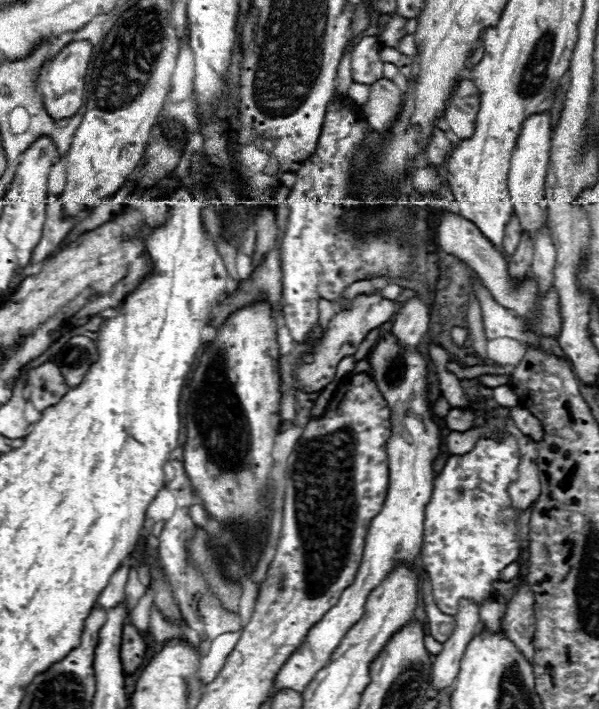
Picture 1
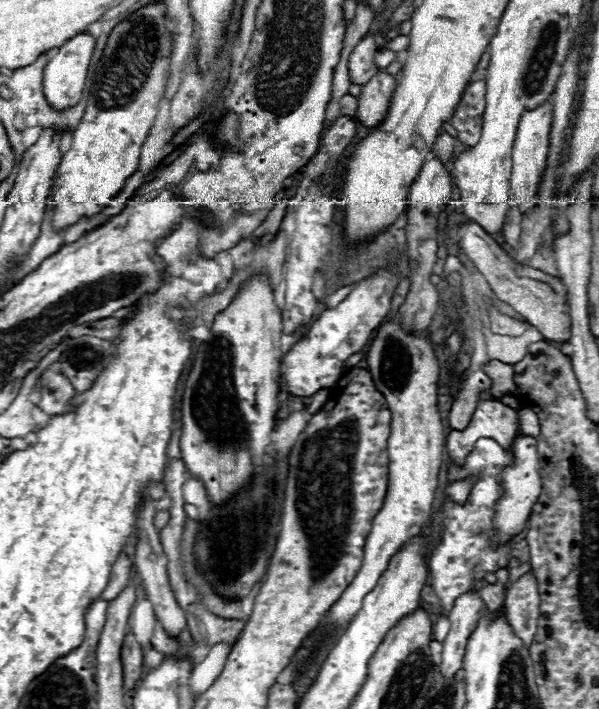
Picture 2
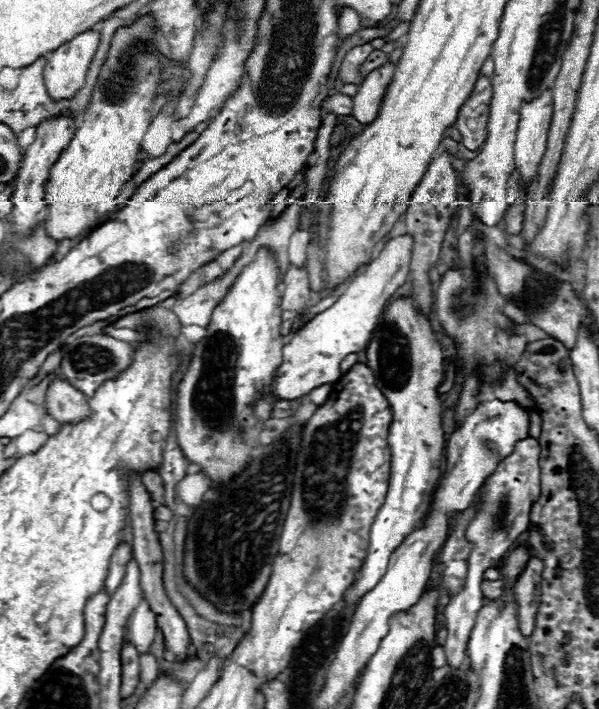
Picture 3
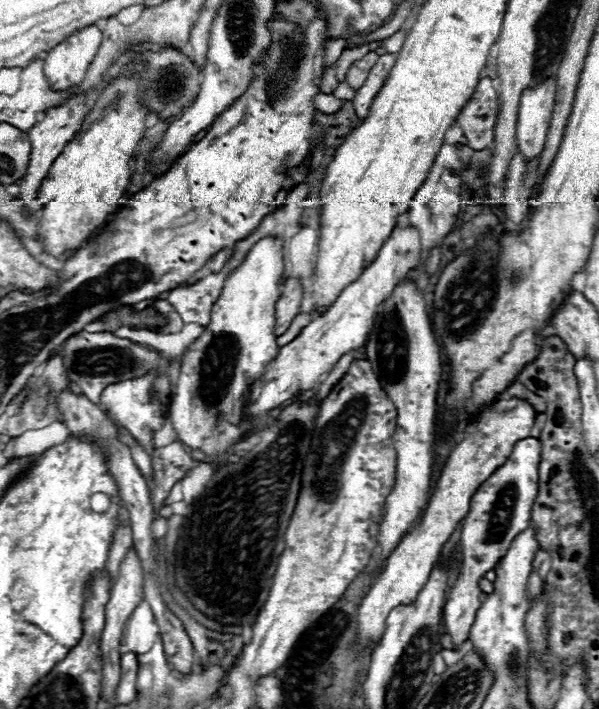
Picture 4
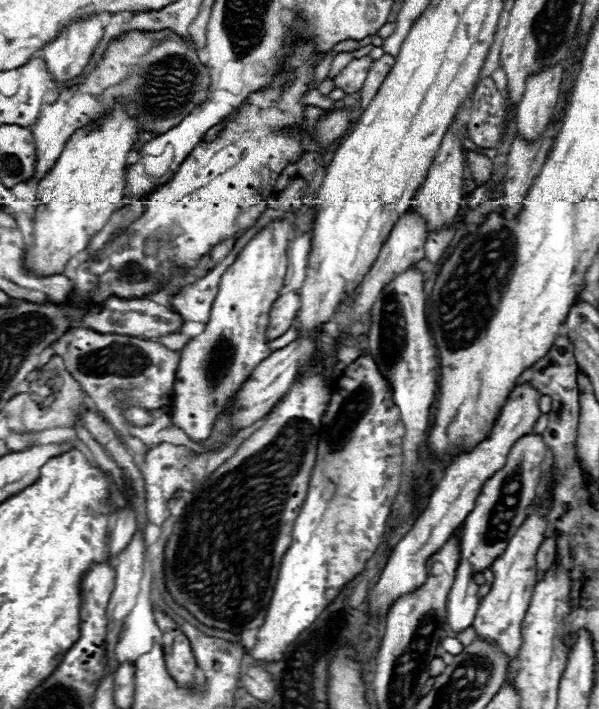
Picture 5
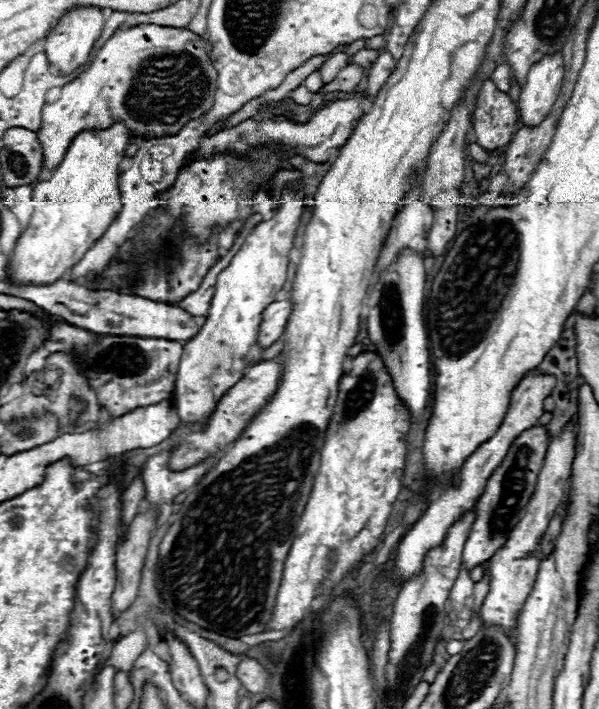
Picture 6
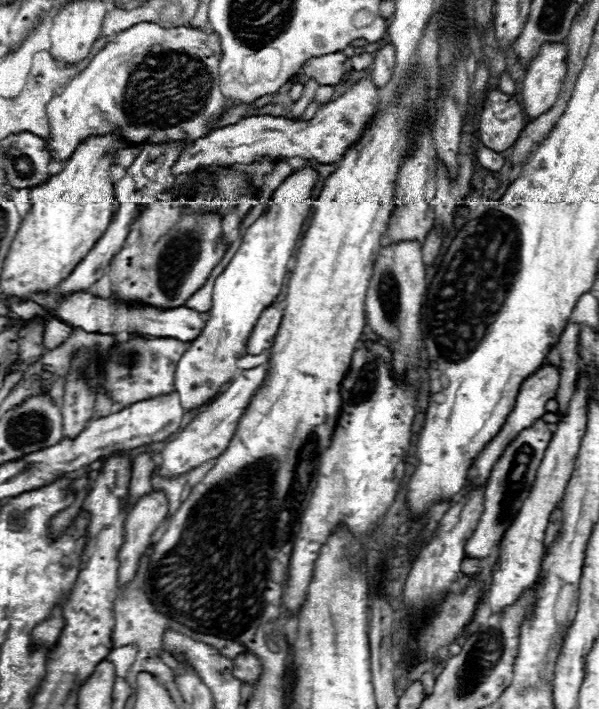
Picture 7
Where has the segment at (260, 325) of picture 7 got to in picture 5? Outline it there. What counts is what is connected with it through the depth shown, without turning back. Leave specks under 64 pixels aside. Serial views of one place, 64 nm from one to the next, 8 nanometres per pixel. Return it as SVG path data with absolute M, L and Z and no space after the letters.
M288 292L282 294L274 304L272 310L268 314L270 322L268 322L268 330L266 330L266 338L268 342L276 340L278 336L282 336L294 322L294 316L300 308L300 296L296 292Z

